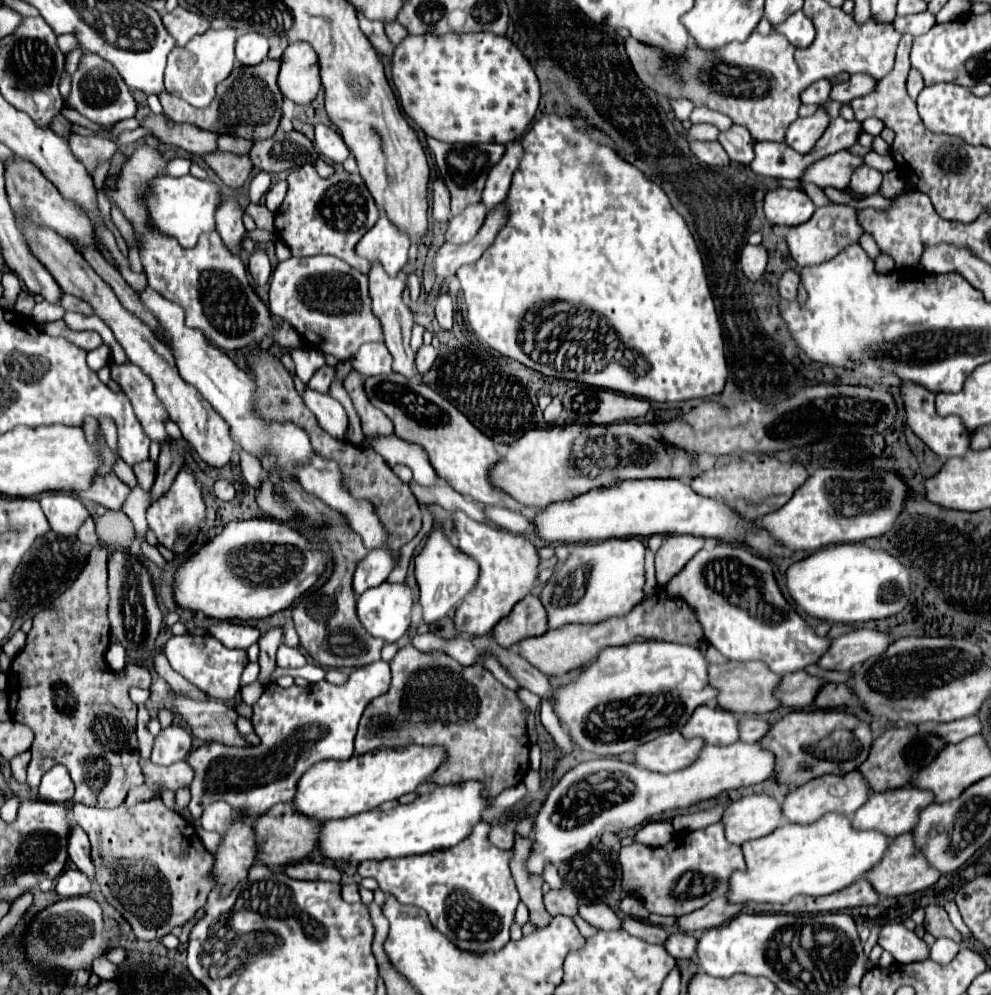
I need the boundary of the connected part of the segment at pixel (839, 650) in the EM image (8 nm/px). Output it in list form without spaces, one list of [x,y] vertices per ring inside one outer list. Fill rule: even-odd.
[[[872,629],[850,631],[830,643],[830,649],[818,659],[822,669],[850,671],[854,665],[866,661],[872,655],[880,655],[890,643],[890,637]]]

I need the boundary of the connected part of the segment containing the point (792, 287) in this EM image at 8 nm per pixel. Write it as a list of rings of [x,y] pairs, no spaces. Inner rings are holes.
[[[786,271],[778,283],[778,289],[780,289],[780,295],[782,299],[786,301],[794,301],[796,295],[798,295],[798,283],[800,283],[800,277],[796,271]]]

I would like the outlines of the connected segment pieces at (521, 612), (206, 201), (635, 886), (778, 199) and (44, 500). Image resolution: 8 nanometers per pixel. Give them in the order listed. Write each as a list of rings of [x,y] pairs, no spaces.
[[[528,595],[514,605],[508,617],[498,621],[492,639],[502,647],[512,647],[526,637],[544,635],[548,631],[548,615],[536,595]]]
[[[192,175],[184,177],[154,177],[150,185],[146,185],[146,207],[148,217],[158,233],[166,233],[166,237],[174,237],[182,247],[194,247],[200,233],[214,229],[214,211],[222,199],[222,191],[218,183],[200,181]]]
[[[714,823],[706,829],[698,829],[692,833],[676,833],[674,839],[662,847],[646,847],[642,843],[632,843],[618,851],[618,861],[622,865],[622,891],[626,895],[638,899],[650,913],[676,917],[700,909],[716,897],[724,897],[728,891],[732,871],[746,867],[742,849],[726,841],[720,823]]]
[[[778,187],[766,193],[764,213],[766,219],[774,225],[800,225],[806,223],[814,213],[814,203],[806,193],[796,189]]]
[[[72,493],[44,495],[44,497],[40,497],[40,505],[42,505],[42,511],[44,511],[52,531],[58,535],[64,535],[64,537],[74,537],[78,533],[82,521],[86,521],[86,517],[90,517],[90,511]]]

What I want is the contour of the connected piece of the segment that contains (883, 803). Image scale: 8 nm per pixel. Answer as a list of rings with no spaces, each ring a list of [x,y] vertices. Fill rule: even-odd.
[[[902,787],[902,789],[872,793],[868,797],[868,801],[854,813],[852,825],[854,825],[854,829],[874,829],[886,837],[898,837],[898,835],[910,833],[914,829],[914,825],[918,823],[918,813],[922,809],[926,809],[932,801],[934,801],[932,791],[914,789],[914,787]]]

